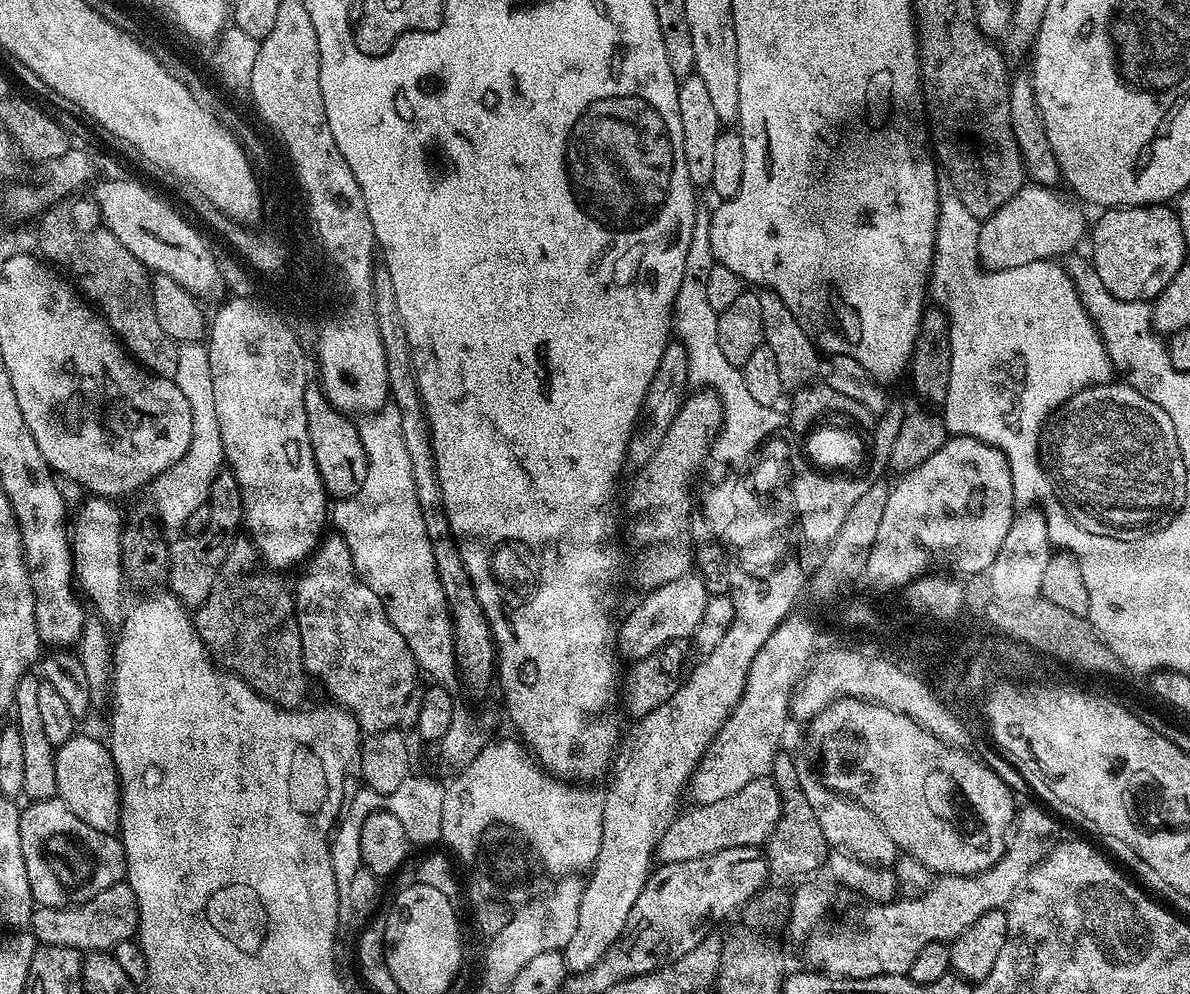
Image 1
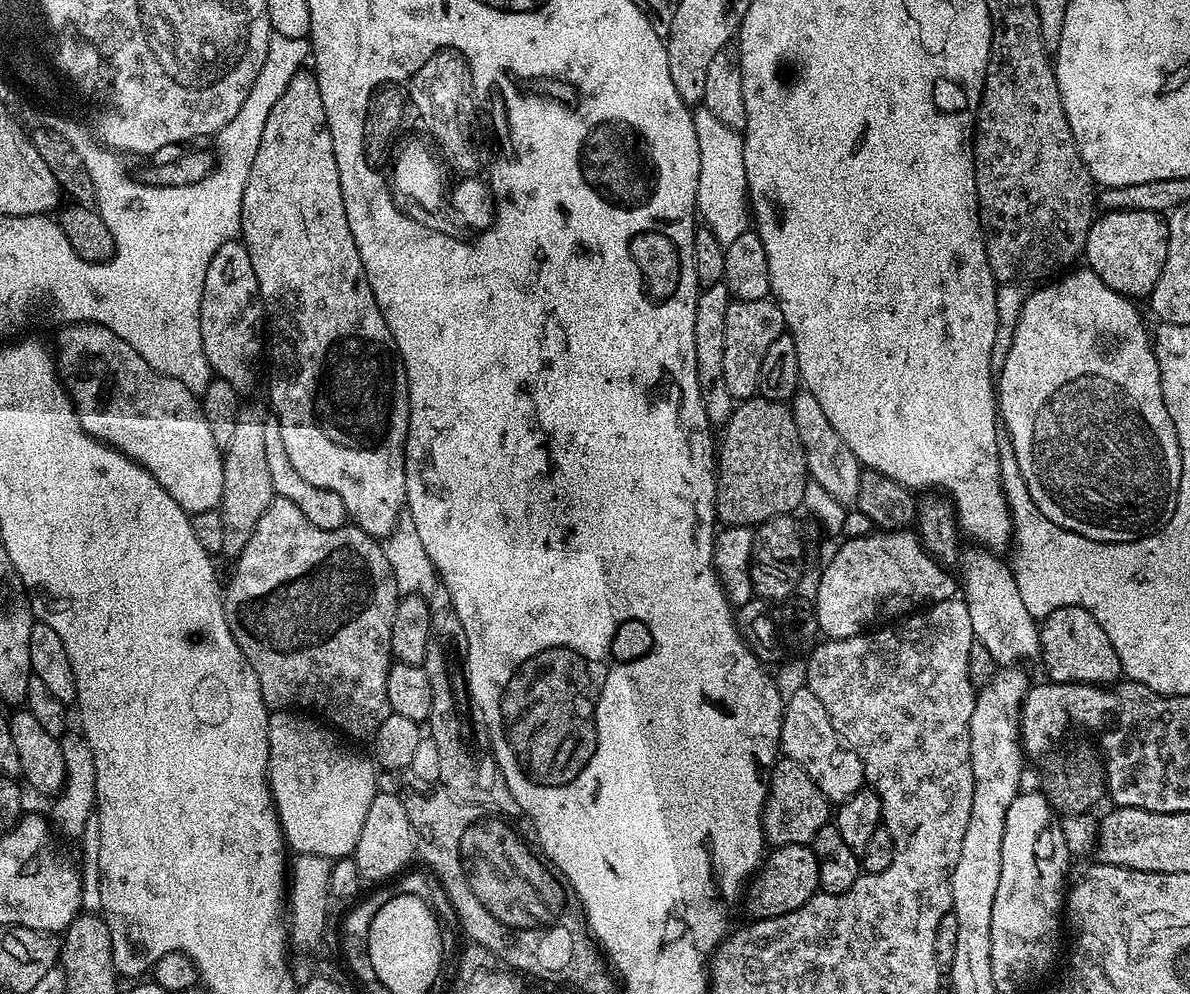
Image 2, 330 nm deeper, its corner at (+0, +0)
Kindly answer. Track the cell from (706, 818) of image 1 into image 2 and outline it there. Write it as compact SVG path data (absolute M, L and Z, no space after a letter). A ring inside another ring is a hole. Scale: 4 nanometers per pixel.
M787 758L775 761L766 783L768 799L764 801L762 817L765 841L772 848L795 844L811 845L814 834L818 834L818 830L822 830L822 826L830 820L830 802L824 797L822 790L818 790L818 786L812 781L810 774L802 770L802 766Z

